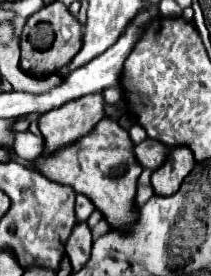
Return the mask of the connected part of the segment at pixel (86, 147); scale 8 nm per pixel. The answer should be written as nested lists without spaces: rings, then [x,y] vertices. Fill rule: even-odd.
[[[104,116],[90,134],[82,136],[80,140],[58,148],[52,154],[42,152],[36,160],[30,162],[36,170],[48,176],[54,182],[72,186],[78,194],[90,196],[94,206],[104,214],[112,228],[118,224],[130,224],[134,220],[134,194],[136,194],[136,180],[142,172],[142,166],[134,158],[134,142],[130,140],[128,132],[118,124],[116,118]],[[112,170],[122,170],[120,176],[112,176]]]

